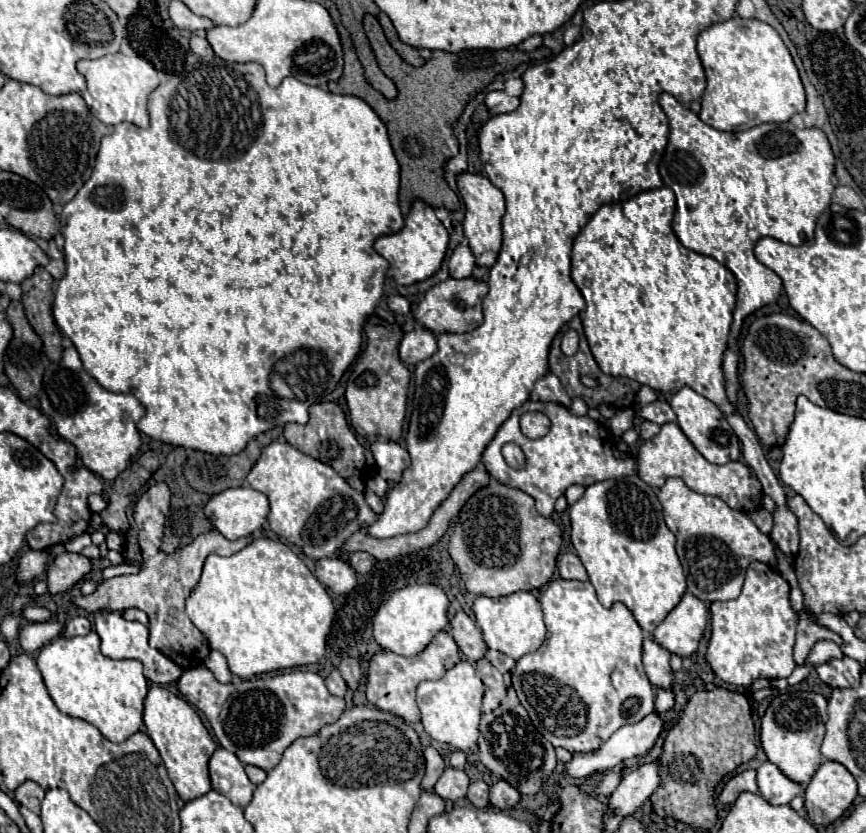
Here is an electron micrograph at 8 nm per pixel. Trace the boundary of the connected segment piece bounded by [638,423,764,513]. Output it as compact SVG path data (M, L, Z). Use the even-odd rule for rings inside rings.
M676 423L662 425L656 437L642 443L638 451L638 475L642 481L646 481L652 487L662 487L666 479L678 477L692 491L704 493L704 495L716 495L724 499L732 509L738 509L744 513L762 509L762 495L764 495L762 485L758 483L758 477L750 471L750 467L746 467L746 463L742 461L732 461L726 465L714 465L706 461Z

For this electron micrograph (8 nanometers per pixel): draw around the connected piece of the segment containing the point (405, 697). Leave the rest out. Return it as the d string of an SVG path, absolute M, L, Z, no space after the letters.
M440 631L430 641L430 645L414 657L402 657L402 655L396 655L396 653L382 651L382 653L374 655L372 661L370 661L368 681L366 681L366 697L374 707L378 707L382 711L390 711L390 713L402 717L404 721L412 721L412 723L420 721L420 711L418 711L418 705L416 705L418 683L424 681L424 679L440 679L460 659L462 659L460 649L458 649L456 641L452 639L452 635L448 631Z

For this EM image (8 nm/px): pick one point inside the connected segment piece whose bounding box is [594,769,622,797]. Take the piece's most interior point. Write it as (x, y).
(610, 782)

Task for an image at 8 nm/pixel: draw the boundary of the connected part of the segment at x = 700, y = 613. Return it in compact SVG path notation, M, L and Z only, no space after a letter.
M684 593L680 603L656 627L654 639L670 653L690 657L704 635L708 621L708 607L698 597Z

